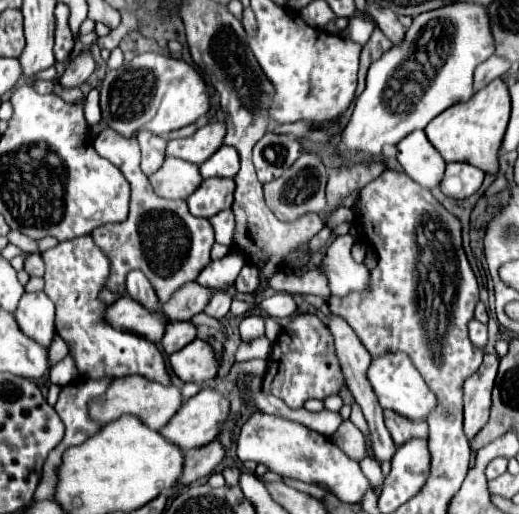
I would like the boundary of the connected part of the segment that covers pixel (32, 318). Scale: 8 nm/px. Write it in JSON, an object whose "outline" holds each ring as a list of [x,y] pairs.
{"outline":[[[24,293],[16,309],[16,323],[26,337],[38,341],[38,345],[50,347],[54,339],[54,305],[40,293]]]}

